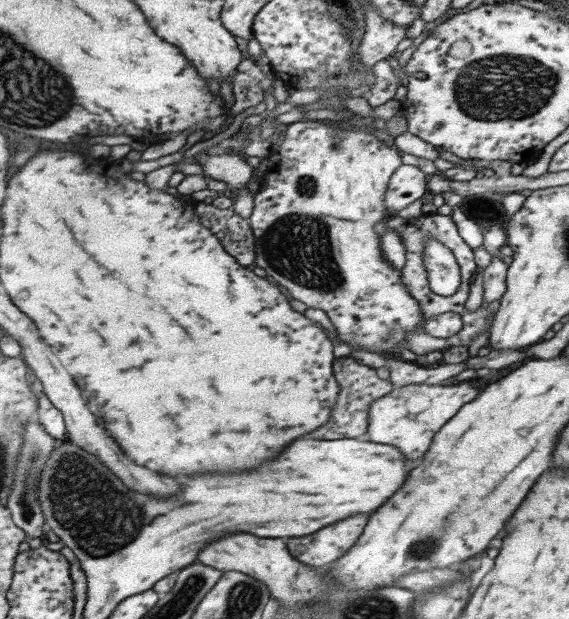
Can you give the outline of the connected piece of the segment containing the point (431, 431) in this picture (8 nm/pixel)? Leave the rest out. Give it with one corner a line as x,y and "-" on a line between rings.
468,381
457,382
455,385
409,384
394,386
393,389
370,407
370,425
366,440
376,444
388,444
399,449
412,464
420,460
418,456
428,451
431,442
439,433
439,429
458,412
462,404
470,402
478,389

